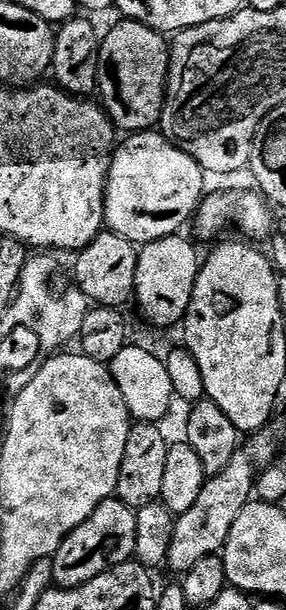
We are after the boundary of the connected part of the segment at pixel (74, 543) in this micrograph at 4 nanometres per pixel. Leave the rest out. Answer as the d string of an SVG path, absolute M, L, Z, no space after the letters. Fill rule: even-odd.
M118 497L102 501L78 529L74 529L62 541L52 556L52 583L57 587L77 587L119 563L127 563L135 556L134 529L136 511L127 507Z

